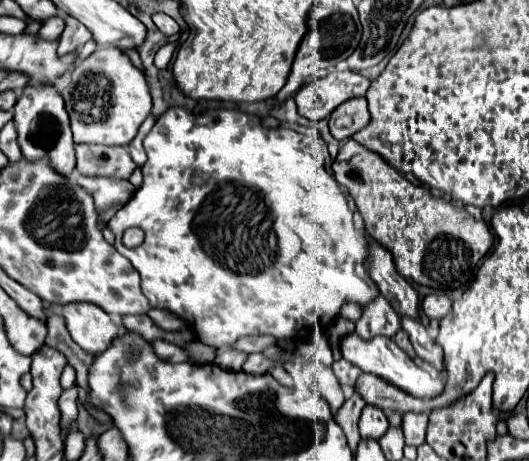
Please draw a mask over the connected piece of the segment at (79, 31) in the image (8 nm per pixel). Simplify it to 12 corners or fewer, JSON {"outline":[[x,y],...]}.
{"outline":[[64,17],[58,55],[74,53],[92,39],[92,33],[76,19]]}

